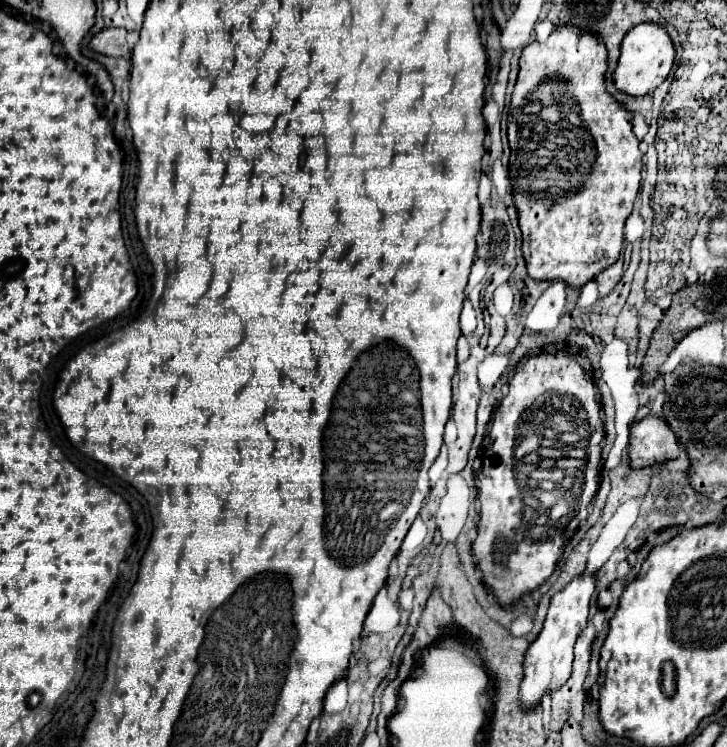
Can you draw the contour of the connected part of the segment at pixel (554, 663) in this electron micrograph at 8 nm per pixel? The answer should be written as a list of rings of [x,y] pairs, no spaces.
[[[580,573],[562,591],[552,595],[544,627],[542,627],[540,635],[534,639],[534,643],[528,647],[528,651],[526,651],[524,681],[520,685],[520,701],[522,701],[524,707],[532,707],[534,703],[538,703],[542,699],[544,691],[560,687],[570,677],[572,659],[574,659],[572,649],[574,649],[578,633],[586,627],[588,605],[590,605],[592,593],[596,591],[596,583],[598,583],[596,573],[592,573],[592,575]]]

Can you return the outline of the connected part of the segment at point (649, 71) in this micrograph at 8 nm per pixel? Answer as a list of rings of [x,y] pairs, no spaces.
[[[640,23],[628,31],[622,43],[622,53],[618,59],[618,67],[614,71],[616,87],[628,95],[646,95],[654,91],[670,73],[674,65],[676,49],[664,27],[658,23]]]

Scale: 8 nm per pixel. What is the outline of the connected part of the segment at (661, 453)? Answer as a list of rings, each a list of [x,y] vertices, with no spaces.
[[[646,415],[630,429],[630,463],[634,467],[676,459],[680,451],[684,451],[684,447],[666,419]]]

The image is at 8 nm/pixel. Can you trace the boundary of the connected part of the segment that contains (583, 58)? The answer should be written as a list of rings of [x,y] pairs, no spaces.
[[[558,25],[554,33],[548,37],[546,43],[532,43],[522,51],[520,61],[520,73],[518,81],[512,93],[510,111],[508,111],[508,141],[510,141],[510,183],[514,189],[516,207],[520,213],[520,229],[522,229],[522,253],[528,265],[528,275],[538,281],[558,279],[574,289],[584,287],[590,279],[594,279],[602,269],[618,261],[622,239],[624,239],[624,223],[628,215],[632,213],[632,203],[640,191],[640,171],[642,171],[642,151],[638,147],[638,139],[632,133],[632,113],[618,103],[608,91],[606,91],[606,71],[608,71],[608,51],[602,41],[592,31],[582,31],[576,25]]]

